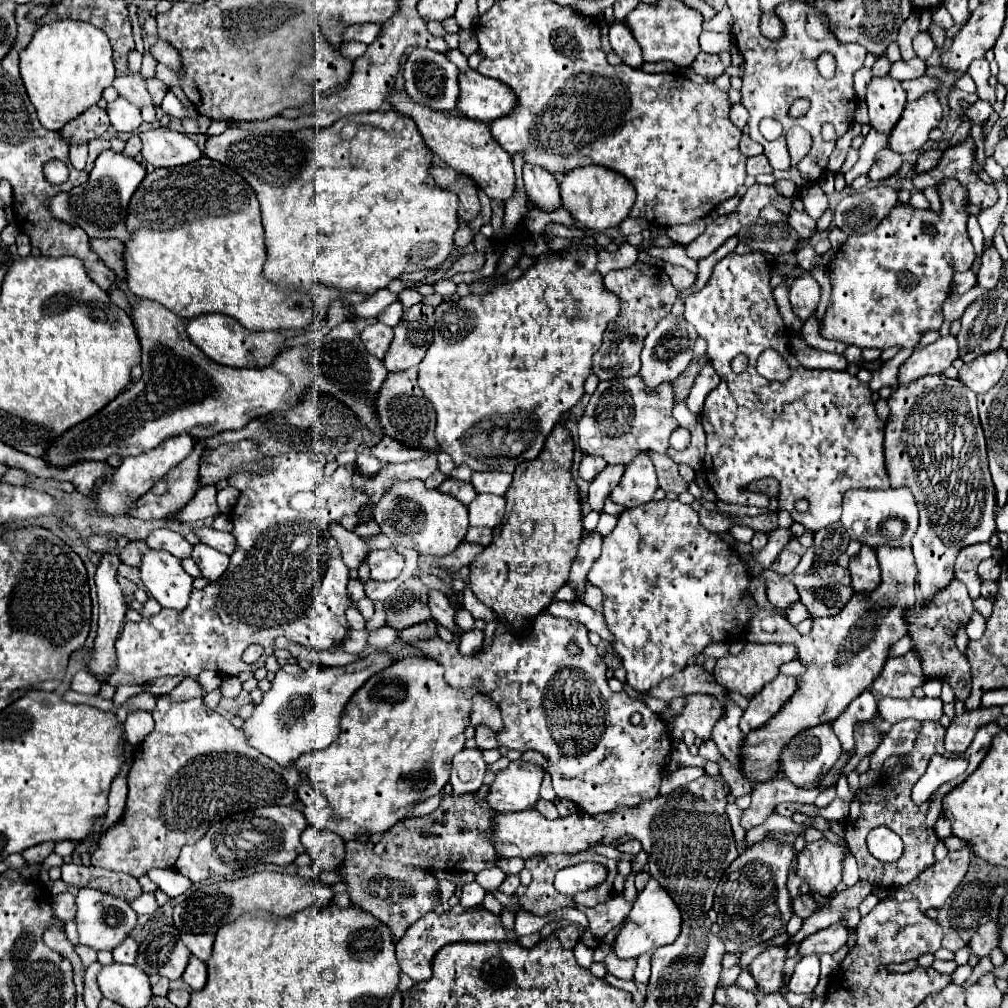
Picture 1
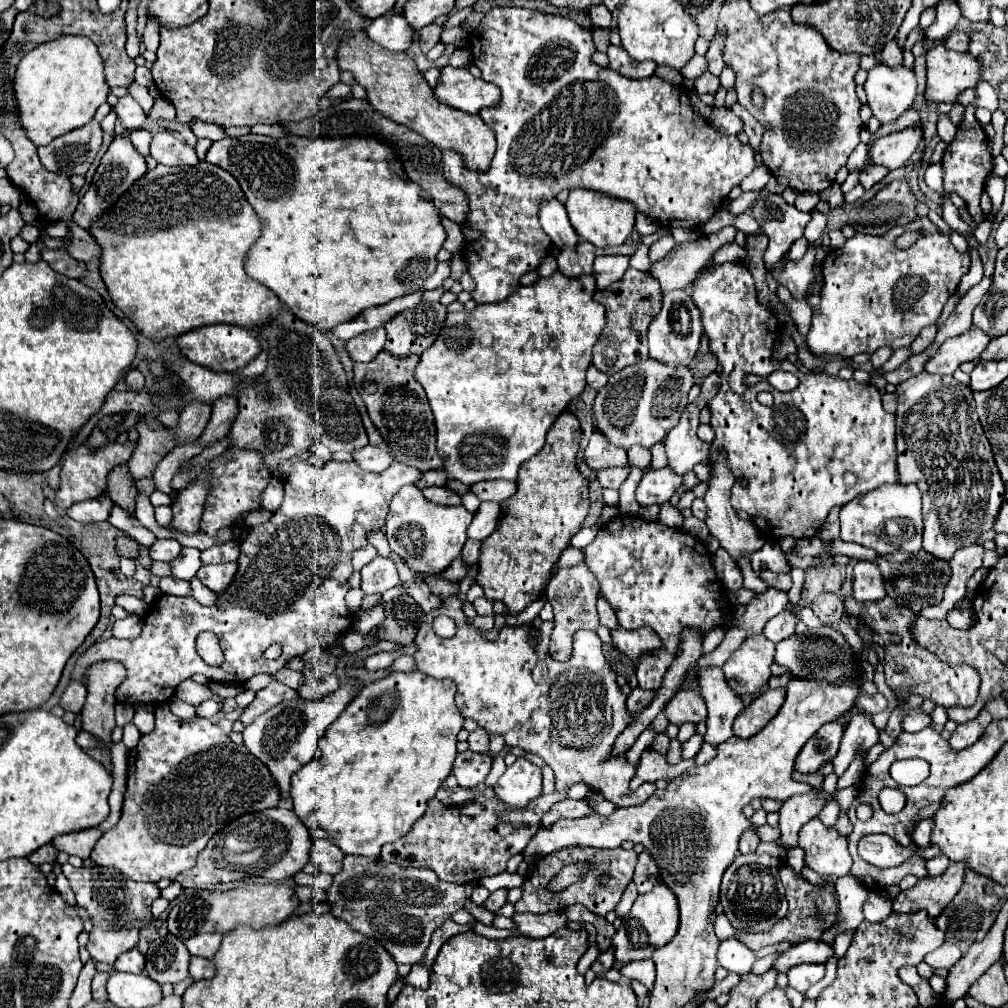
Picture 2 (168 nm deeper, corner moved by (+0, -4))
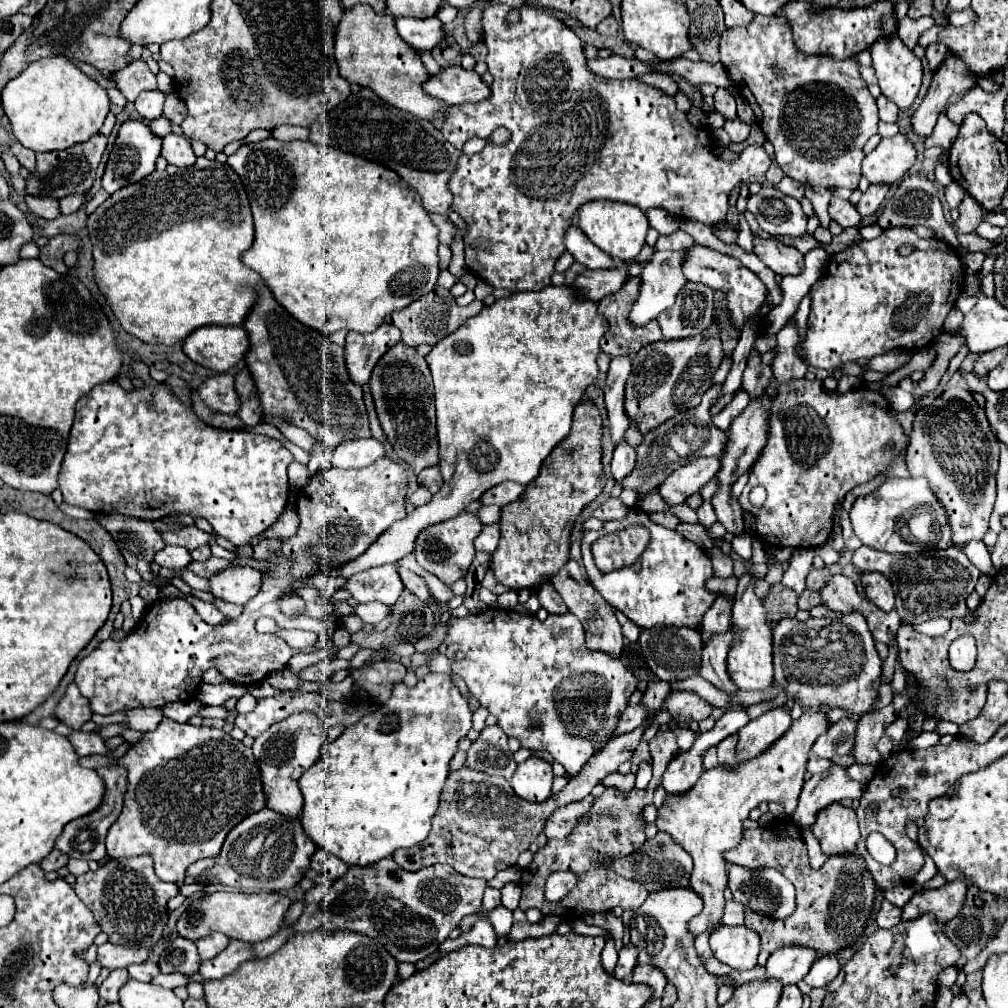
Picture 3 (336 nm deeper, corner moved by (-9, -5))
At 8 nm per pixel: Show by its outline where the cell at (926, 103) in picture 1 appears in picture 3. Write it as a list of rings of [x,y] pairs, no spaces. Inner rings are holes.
[[[902,133],[882,139],[862,161],[862,175],[870,183],[896,183],[916,161],[914,143]]]

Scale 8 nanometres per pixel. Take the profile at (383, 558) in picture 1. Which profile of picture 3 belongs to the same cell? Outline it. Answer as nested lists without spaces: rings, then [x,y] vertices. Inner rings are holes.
[[[380,565],[368,569],[366,573],[358,573],[358,577],[350,577],[344,589],[348,589],[360,603],[380,601],[386,605],[394,605],[404,585],[396,565]]]

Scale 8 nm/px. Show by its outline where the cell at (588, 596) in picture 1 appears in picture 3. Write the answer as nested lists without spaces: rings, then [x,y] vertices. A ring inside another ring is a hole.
[[[616,611],[616,617],[618,617],[618,621],[620,621],[620,625],[622,625],[622,635],[626,637],[626,639],[630,639],[632,643],[634,641],[638,641],[638,635],[640,635],[640,627],[638,625],[634,625],[622,611]]]

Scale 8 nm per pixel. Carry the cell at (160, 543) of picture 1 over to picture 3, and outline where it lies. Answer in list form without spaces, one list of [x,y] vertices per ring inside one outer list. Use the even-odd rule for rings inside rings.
[[[166,545],[164,549],[160,549],[154,557],[154,561],[160,565],[160,567],[168,567],[168,569],[182,569],[186,567],[192,557],[190,557],[190,551],[186,547],[180,547],[180,545]]]

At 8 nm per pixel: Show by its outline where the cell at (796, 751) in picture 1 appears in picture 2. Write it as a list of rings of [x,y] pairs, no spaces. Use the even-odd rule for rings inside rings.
[[[827,722],[817,730],[815,736],[801,748],[795,768],[799,772],[817,772],[823,764],[831,762],[839,750],[839,742],[845,726],[841,722]]]

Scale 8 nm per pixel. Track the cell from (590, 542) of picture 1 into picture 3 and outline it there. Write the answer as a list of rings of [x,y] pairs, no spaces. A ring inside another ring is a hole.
[[[568,561],[554,577],[552,577],[552,585],[554,589],[560,593],[560,597],[564,599],[566,607],[570,613],[574,613],[584,627],[584,641],[588,649],[600,649],[610,653],[612,657],[618,657],[622,651],[622,633],[620,633],[620,623],[614,617],[614,609],[612,605],[606,603],[606,599],[590,585],[586,573],[580,569],[580,565],[576,561]]]

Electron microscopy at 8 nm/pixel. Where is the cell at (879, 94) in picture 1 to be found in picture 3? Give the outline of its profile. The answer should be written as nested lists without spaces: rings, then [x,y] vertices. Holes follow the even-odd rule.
[[[892,35],[888,41],[876,41],[872,45],[870,53],[872,53],[872,61],[874,61],[872,67],[876,71],[882,95],[888,101],[896,103],[896,107],[900,111],[910,109],[910,105],[914,103],[914,99],[920,91],[920,85],[922,85],[922,61],[910,49],[906,49],[906,45],[898,39],[898,35]]]

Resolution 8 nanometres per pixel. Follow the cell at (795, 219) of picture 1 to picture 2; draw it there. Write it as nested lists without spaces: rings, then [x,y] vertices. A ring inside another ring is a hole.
[[[763,194],[753,206],[751,216],[759,222],[769,238],[765,250],[765,266],[779,262],[789,252],[791,244],[803,236],[805,226],[811,220],[809,212],[799,212],[793,204],[787,204],[779,194]]]

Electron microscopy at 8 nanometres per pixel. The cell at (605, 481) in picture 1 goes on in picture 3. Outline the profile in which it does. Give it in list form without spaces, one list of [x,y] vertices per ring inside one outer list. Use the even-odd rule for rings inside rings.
[[[622,443],[614,449],[614,457],[612,457],[612,477],[614,481],[622,481],[622,477],[626,477],[626,473],[630,473],[630,469],[634,469],[636,465],[636,453],[628,443]]]

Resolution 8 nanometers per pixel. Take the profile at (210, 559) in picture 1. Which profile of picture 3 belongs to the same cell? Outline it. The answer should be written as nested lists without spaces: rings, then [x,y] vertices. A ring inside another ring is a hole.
[[[230,567],[208,579],[210,591],[228,601],[244,605],[260,589],[260,571],[252,567]]]

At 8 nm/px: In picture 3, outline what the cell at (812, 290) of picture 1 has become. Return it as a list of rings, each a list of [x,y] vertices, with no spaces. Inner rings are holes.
[[[754,237],[754,253],[780,277],[800,275],[804,269],[804,255],[796,247],[782,245],[776,239]]]

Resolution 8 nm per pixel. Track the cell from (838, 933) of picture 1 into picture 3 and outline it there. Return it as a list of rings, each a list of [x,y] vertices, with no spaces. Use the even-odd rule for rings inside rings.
[[[790,945],[776,949],[766,963],[766,977],[776,977],[784,985],[798,983],[810,971],[810,965],[822,957],[814,949],[802,949],[800,945]]]

